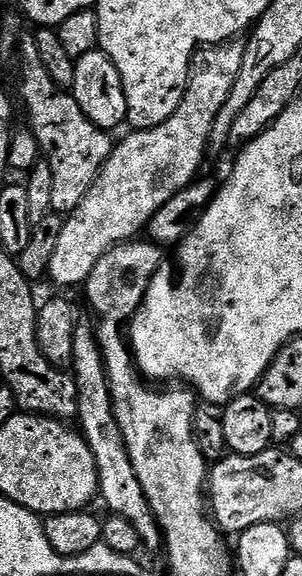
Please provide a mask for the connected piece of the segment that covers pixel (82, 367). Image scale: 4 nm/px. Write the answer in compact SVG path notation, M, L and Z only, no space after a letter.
M83 322L76 323L73 334L73 354L69 365L70 375L75 378L77 386L78 431L83 433L85 442L93 454L93 462L97 466L99 479L98 499L107 503L107 512L112 516L125 518L133 530L137 530L140 545L149 551L160 551L163 548L163 531L159 528L157 518L149 506L149 498L145 498L145 490L141 490L141 481L137 478L137 470L133 470L133 462L129 458L129 450L125 446L125 434L121 434L121 426L115 417L115 407L111 401L111 387L107 381L107 367L101 354L99 338L94 327Z

